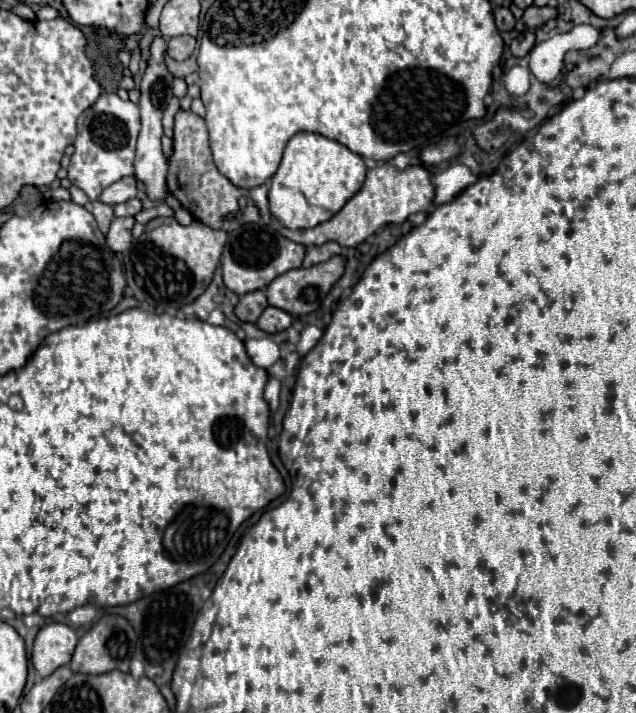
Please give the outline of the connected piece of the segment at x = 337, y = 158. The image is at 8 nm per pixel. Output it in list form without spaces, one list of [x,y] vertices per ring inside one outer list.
[[[299,132],[287,142],[279,170],[271,178],[271,214],[285,228],[313,228],[335,216],[345,206],[345,202],[363,186],[365,172],[367,168],[363,158],[351,152],[347,146],[321,134]]]

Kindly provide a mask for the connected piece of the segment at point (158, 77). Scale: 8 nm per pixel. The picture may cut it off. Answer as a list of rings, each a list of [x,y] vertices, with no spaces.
[[[155,36],[149,48],[149,60],[147,68],[141,78],[141,100],[139,100],[139,110],[141,110],[141,132],[137,140],[137,158],[135,158],[135,176],[147,186],[147,196],[151,200],[163,200],[165,198],[165,180],[167,180],[167,158],[163,156],[161,150],[161,138],[163,138],[163,110],[167,102],[173,98],[171,86],[173,86],[173,74],[165,66],[165,50],[167,50],[167,40],[163,36]]]

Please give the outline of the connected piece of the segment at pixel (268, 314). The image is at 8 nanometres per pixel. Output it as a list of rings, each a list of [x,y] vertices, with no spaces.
[[[267,306],[257,320],[257,326],[267,334],[275,334],[275,332],[289,328],[291,322],[293,322],[293,316],[289,312],[275,308],[275,306]]]

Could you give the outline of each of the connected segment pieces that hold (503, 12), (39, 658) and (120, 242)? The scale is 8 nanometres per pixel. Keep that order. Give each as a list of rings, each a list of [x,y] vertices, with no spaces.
[[[495,8],[495,22],[501,32],[509,32],[515,26],[515,18],[509,8]]]
[[[61,622],[45,624],[35,636],[31,652],[31,662],[39,672],[39,676],[45,678],[47,674],[51,674],[51,670],[69,664],[75,646],[77,646],[77,634],[71,626]]]
[[[115,218],[111,222],[111,228],[107,232],[107,244],[111,246],[111,250],[115,252],[123,252],[127,250],[127,246],[131,244],[131,228],[135,224],[135,218]]]

